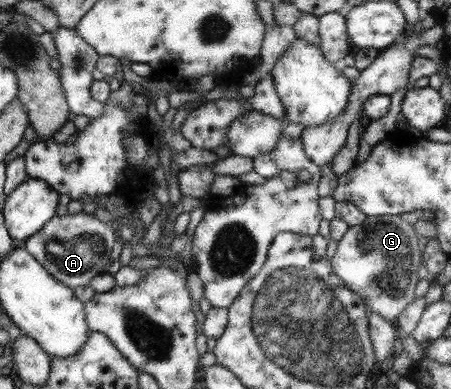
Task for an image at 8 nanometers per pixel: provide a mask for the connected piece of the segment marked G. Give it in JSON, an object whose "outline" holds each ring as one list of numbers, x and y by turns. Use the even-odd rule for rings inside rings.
{"outline":[[382,215,367,216,362,224,348,227,338,241,330,262,340,282,362,299,367,310,375,312,380,318,394,324,396,317,415,299,414,287,419,281,416,270,420,264,420,258,418,236,412,224,402,221,399,215]]}

